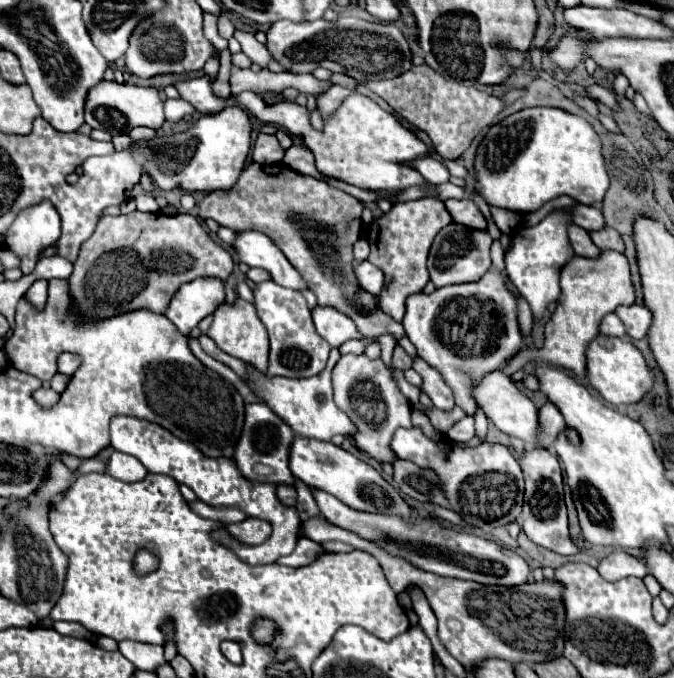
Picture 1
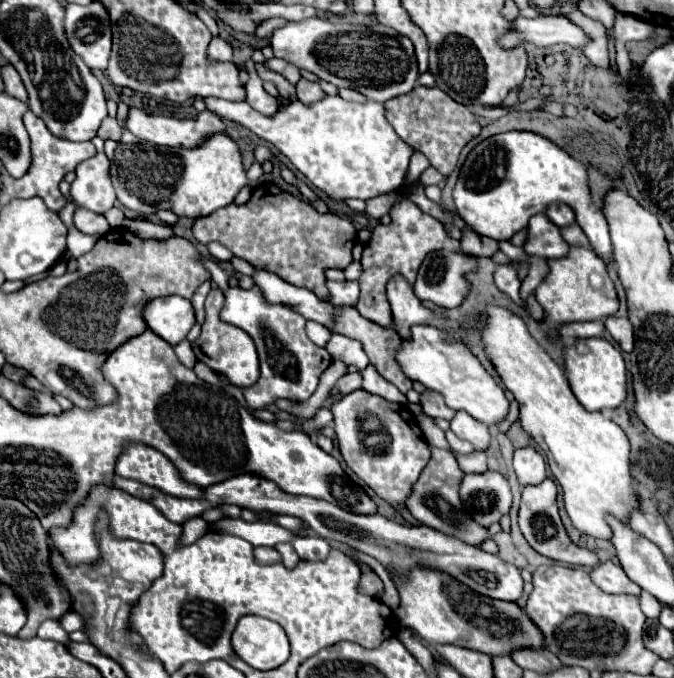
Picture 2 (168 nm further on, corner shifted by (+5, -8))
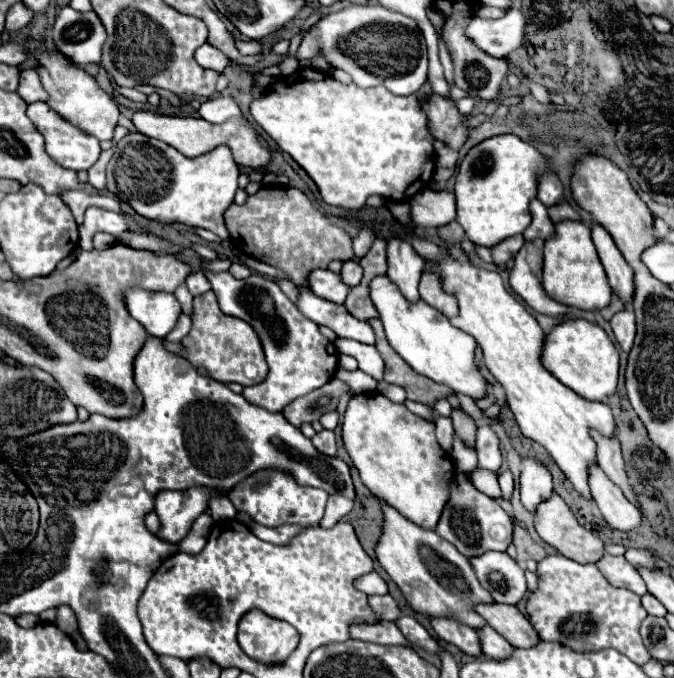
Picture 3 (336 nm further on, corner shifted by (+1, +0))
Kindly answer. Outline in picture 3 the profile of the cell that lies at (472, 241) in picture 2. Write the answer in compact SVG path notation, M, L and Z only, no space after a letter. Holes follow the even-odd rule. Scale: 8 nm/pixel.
M520 234L520 236L512 236L512 238L504 240L504 242L500 242L498 246L494 246L494 248L492 248L494 264L504 266L508 260L512 260L512 258L516 256L516 252L522 248L522 244L524 244L524 238L522 238L522 234Z

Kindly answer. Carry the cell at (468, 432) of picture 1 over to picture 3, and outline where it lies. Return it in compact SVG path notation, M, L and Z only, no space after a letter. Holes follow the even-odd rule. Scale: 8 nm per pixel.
M454 436L454 450L452 450L450 456L452 456L454 466L458 470L462 470L462 472L472 472L476 468L476 460L478 460L476 458L476 450L464 446L462 440L456 438L456 436Z

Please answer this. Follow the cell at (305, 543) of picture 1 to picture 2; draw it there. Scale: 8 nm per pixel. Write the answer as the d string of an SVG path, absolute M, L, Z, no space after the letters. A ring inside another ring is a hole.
M276 544L276 550L282 554L282 564L288 570L292 570L300 562L300 558L296 556L296 552L294 552L294 548L290 544Z

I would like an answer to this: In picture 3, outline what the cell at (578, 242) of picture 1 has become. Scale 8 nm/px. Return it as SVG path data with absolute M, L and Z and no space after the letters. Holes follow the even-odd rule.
M532 200L530 214L532 214L532 224L524 230L524 238L526 240L534 240L534 238L548 240L548 238L552 238L554 224L550 222L548 210L544 204L540 204L540 200Z

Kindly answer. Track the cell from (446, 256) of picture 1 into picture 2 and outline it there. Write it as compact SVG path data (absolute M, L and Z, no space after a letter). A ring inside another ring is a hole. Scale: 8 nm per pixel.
M446 248L430 252L420 266L420 272L414 284L414 294L420 300L434 302L436 306L442 306L442 308L458 308L464 302L466 292L470 290L470 282L466 280L466 276L468 272L474 272L476 268L478 268L476 256L468 256L468 254L446 250Z

